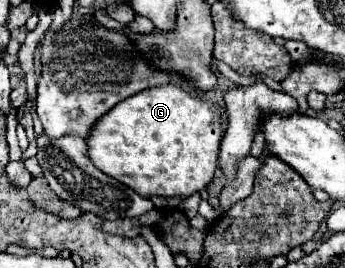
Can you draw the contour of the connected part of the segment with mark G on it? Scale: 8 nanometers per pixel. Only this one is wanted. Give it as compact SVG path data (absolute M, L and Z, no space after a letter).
M180 85L140 91L112 107L86 139L90 161L142 197L180 197L210 185L222 141L218 105L200 99Z

